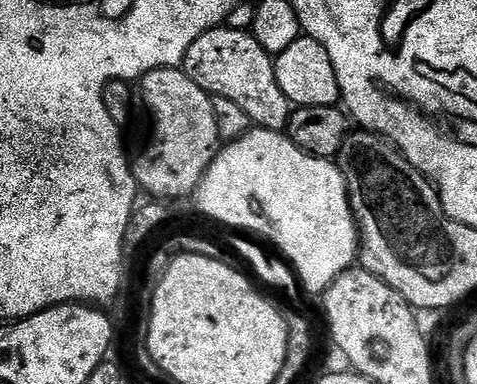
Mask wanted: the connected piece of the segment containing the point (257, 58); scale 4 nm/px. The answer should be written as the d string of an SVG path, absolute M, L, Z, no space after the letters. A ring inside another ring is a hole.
M220 25L201 33L201 37L189 45L189 53L185 53L181 69L208 95L233 101L233 105L245 112L254 126L286 132L293 105L277 85L274 58L261 49L250 31Z

